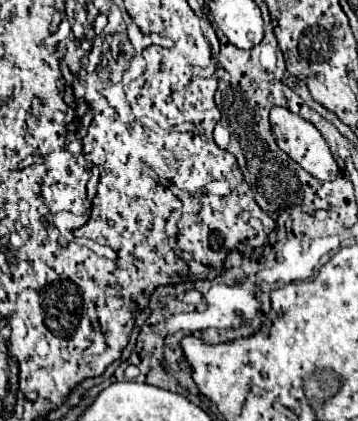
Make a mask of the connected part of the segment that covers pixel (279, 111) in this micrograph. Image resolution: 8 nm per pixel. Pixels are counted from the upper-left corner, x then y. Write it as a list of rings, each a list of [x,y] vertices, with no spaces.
[[[273,107],[271,109],[271,129],[273,129],[273,137],[277,141],[277,145],[299,165],[303,165],[303,169],[307,173],[311,173],[313,177],[321,179],[321,181],[333,181],[339,173],[339,167],[329,151],[329,145],[325,143],[325,139],[321,137],[321,133],[317,131],[315,125],[311,125],[309,121],[305,121],[303,117],[291,113],[285,107]]]

